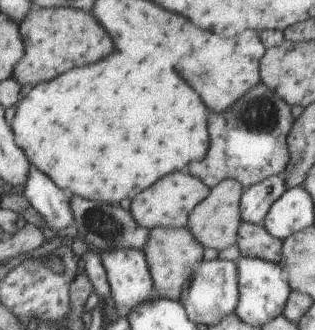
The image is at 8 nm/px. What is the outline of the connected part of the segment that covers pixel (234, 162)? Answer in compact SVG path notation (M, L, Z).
M257 83L257 87L253 87L249 95L243 95L233 107L213 113L213 123L209 123L213 147L208 147L209 155L206 153L203 160L189 163L188 171L205 179L209 187L229 178L241 183L243 189L269 176L282 175L290 160L288 135L295 123L293 107L264 83Z

